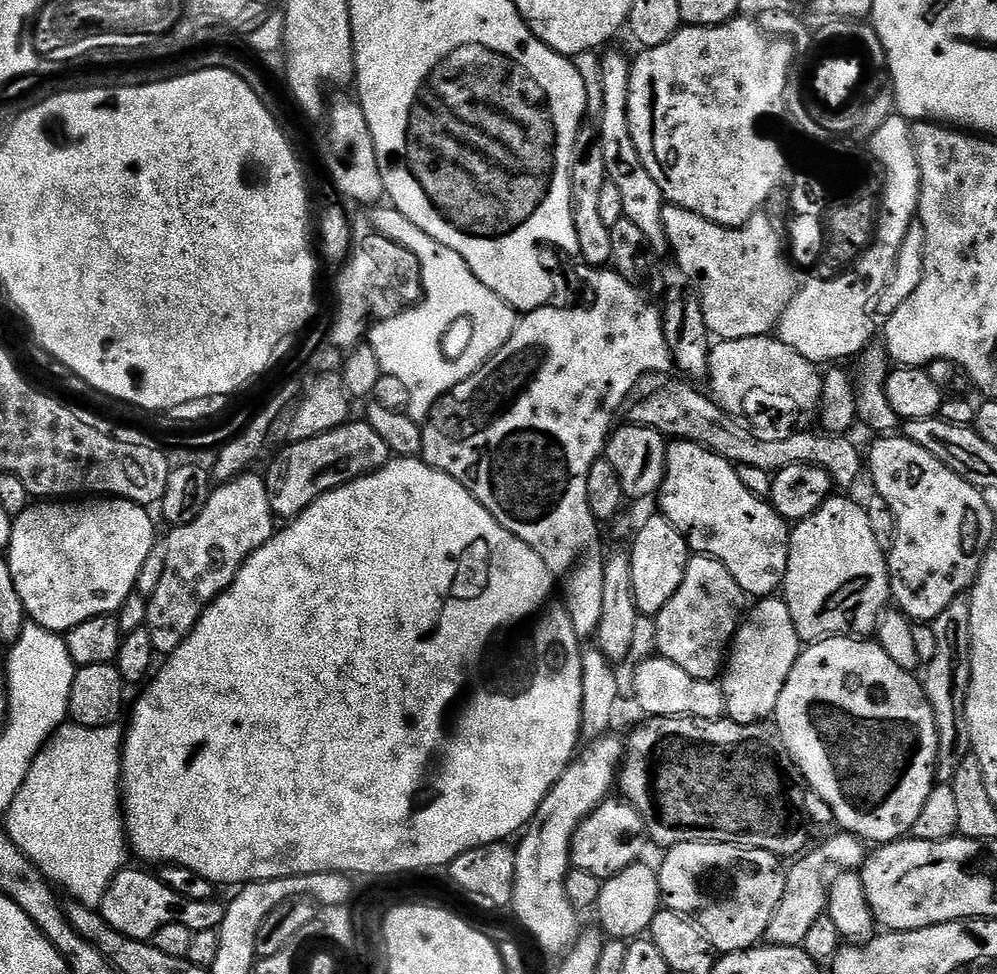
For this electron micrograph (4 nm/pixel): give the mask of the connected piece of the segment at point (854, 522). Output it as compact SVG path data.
M847 495L829 496L817 512L799 521L788 537L788 565L782 599L790 610L790 618L794 618L794 630L804 642L830 636L871 637L880 613L890 604L892 583L888 581L888 557L885 549L878 546L878 538L874 538L868 509L863 503L855 504L844 496Z

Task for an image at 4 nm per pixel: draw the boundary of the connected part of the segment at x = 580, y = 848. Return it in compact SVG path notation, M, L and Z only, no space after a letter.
M609 798L580 822L572 839L571 867L586 870L586 874L594 874L603 882L637 863L643 857L640 855L644 852L644 844L646 829L638 810L623 799Z

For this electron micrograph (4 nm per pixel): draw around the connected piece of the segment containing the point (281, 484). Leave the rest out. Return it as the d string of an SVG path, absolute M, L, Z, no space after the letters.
M363 419L355 420L314 438L292 440L273 458L268 472L263 473L273 516L284 522L293 520L322 494L340 488L360 476L376 472L388 463L388 447L375 432L374 426Z

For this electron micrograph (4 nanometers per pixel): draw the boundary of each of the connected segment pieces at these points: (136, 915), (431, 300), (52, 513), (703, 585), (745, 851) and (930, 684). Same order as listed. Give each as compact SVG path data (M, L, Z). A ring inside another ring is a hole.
M125 870L116 875L110 890L106 890L98 911L114 930L135 940L148 942L155 932L162 930L162 926L167 924L181 924L192 933L219 929L225 905L218 901L216 898L191 900L170 890L170 886L166 886L155 875L147 876L144 872Z
M376 206L370 212L371 227L377 233L394 242L404 244L410 254L420 264L420 278L424 281L424 295L419 304L408 308L389 320L382 320L371 325L366 337L372 345L374 354L378 354L378 362L383 375L399 378L410 390L410 406L407 413L417 422L428 420L428 411L434 402L445 396L458 382L470 378L484 363L492 357L514 334L518 313L511 308L494 290L477 278L466 266L466 262L450 246L442 246L442 242L434 242L430 234L418 230L406 214L402 214L391 206ZM472 314L476 316L476 348L468 348L464 358L458 362L446 362L436 348L432 348L432 336L440 336L452 318L460 318ZM424 352L428 352L428 364L420 364L424 360ZM420 368L432 368L432 372L420 372Z
M80 498L75 502L36 502L12 522L12 537L6 553L6 559L10 566L10 574L14 578L14 590L18 590L18 598L22 598L27 619L33 624L40 624L46 630L67 634L71 628L86 622L95 616L107 616L119 613L119 608L128 600L128 595L136 592L136 579L142 570L142 562L154 550L152 544L156 540L156 528L152 525L152 516L143 504L135 504L133 500L121 500L119 498Z
M693 555L686 566L682 586L678 586L674 598L654 618L656 652L674 662L674 666L682 666L690 678L715 681L725 671L732 637L740 627L745 608L746 597L742 586L734 582L734 574L714 558Z
M675 844L663 855L664 861L658 864L663 907L689 916L704 931L717 953L745 952L767 937L768 923L784 893L786 872L783 867L780 869L781 857L761 848L742 848L738 844Z
M961 598L950 602L942 614L938 614L936 620L931 621L934 630L934 658L926 665L925 676L922 676L924 693L934 710L934 722L938 730L938 754L936 755L936 784L951 784L954 778L954 770L963 762L964 757L969 755L968 727L964 721L964 696L968 692L968 679L970 678L970 662L968 650L970 638L970 614L968 613L967 599Z

